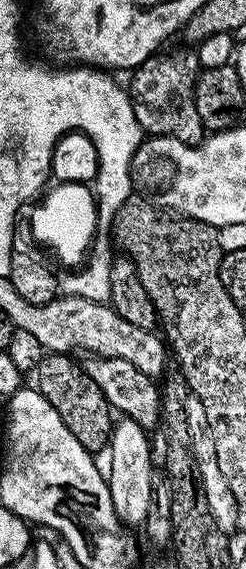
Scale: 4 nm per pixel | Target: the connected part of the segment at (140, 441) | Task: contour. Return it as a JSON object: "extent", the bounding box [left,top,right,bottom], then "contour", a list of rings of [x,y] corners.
{"extent":[107,417,155,528],"contour":[[[121,417],[113,424],[113,434],[109,437],[108,451],[111,453],[111,469],[107,473],[111,501],[115,505],[115,513],[122,524],[130,528],[140,528],[148,520],[150,511],[155,506],[155,494],[153,495],[153,451],[149,448],[150,432],[144,431],[139,424],[126,417]]]}

